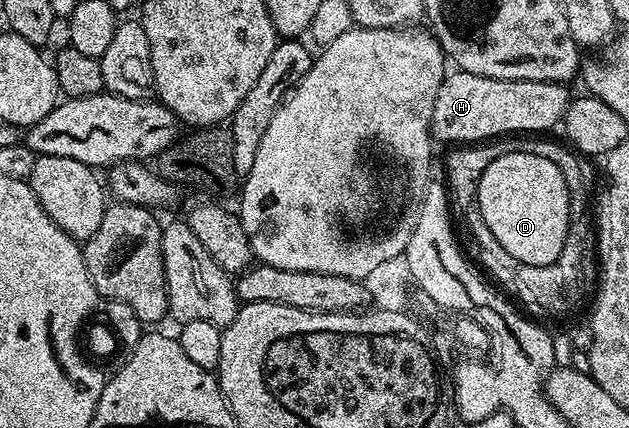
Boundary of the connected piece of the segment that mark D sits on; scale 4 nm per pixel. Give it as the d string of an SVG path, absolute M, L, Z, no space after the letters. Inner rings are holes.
M523 152L499 156L477 182L475 198L483 221L511 257L527 265L551 265L563 252L569 227L567 175L547 157Z

